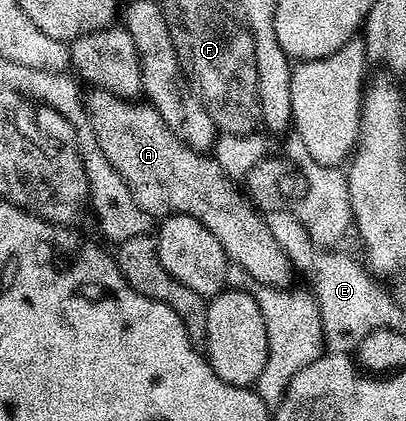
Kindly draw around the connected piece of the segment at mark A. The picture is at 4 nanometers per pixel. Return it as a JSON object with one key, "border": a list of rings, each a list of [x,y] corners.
{"border":[[[94,88],[87,91],[84,96],[86,114],[90,117],[90,125],[96,134],[96,140],[100,142],[100,150],[104,150],[104,158],[116,166],[120,178],[128,186],[132,198],[136,198],[139,206],[147,214],[155,218],[167,216],[191,216],[196,218],[208,230],[216,242],[224,250],[227,261],[230,264],[238,264],[246,271],[247,277],[261,284],[267,284],[269,288],[291,287],[290,280],[296,275],[296,269],[288,253],[282,249],[280,242],[272,238],[272,230],[268,230],[266,217],[259,212],[249,199],[240,191],[235,181],[216,163],[213,155],[197,152],[190,148],[179,138],[174,131],[160,118],[160,114],[146,102],[126,100],[123,96],[112,94],[103,88]]]}

